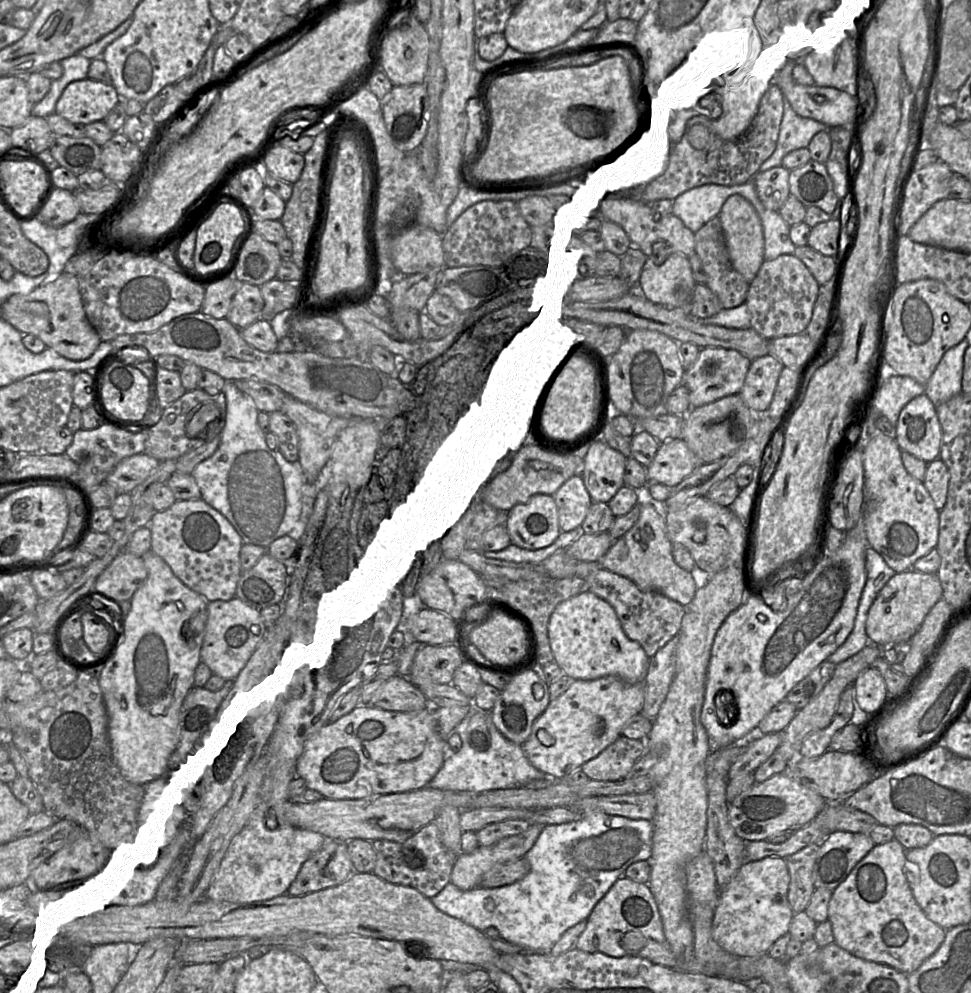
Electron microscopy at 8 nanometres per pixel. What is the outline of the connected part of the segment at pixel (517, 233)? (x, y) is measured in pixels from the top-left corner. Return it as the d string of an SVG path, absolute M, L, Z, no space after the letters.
M483 201L465 210L442 236L447 267L503 268L530 247L534 231L522 216L517 202Z

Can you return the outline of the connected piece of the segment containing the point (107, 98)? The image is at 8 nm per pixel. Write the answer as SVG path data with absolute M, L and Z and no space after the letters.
M86 78L66 86L55 106L55 113L74 124L103 121L122 98L112 84Z

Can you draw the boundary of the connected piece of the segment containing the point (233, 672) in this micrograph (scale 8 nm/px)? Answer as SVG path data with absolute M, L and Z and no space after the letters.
M238 597L229 601L207 602L207 622L200 650L201 662L205 663L214 675L225 681L234 681L264 640L265 633L266 627L260 611Z

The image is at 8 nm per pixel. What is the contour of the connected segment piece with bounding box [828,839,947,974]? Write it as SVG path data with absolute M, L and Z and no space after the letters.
M892 839L886 843L874 845L874 847L866 854L866 856L854 866L846 879L833 890L832 897L828 904L828 921L832 926L834 943L842 949L858 958L875 963L885 964L904 974L910 974L918 969L920 965L932 954L934 954L934 952L940 947L945 939L947 930L930 921L917 904L905 874L905 864L906 850L897 840Z

